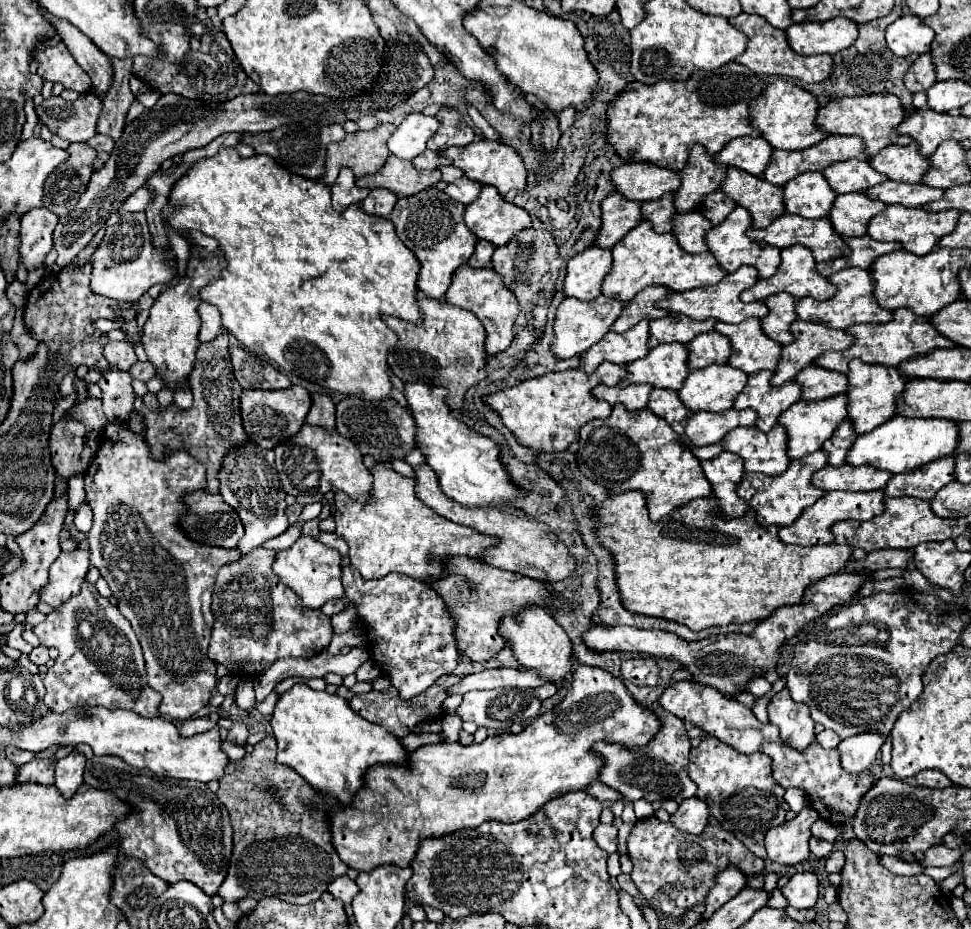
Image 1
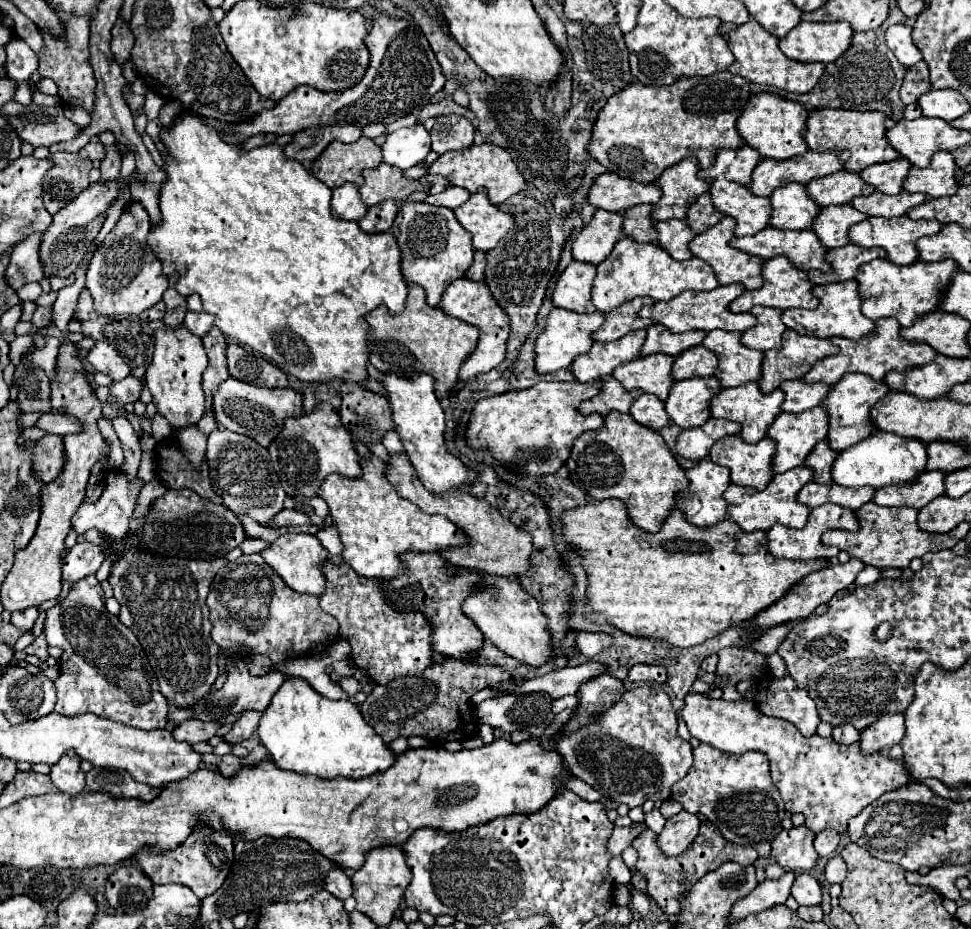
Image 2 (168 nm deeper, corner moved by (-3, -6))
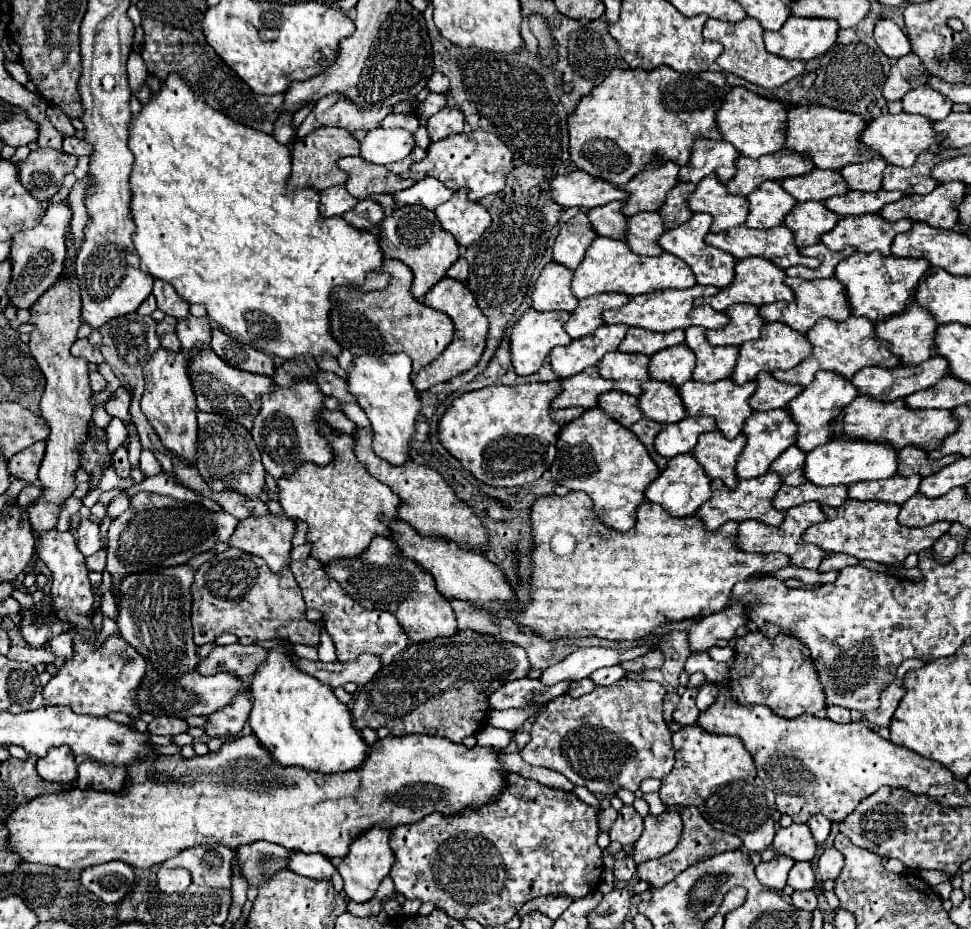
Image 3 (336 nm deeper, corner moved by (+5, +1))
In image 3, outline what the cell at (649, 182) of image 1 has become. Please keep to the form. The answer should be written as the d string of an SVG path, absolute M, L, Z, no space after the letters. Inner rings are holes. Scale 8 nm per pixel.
M575 170L551 180L553 198L561 206L579 206L579 208L597 208L607 202L619 200L625 202L629 194L619 190L603 178L593 178L583 170Z

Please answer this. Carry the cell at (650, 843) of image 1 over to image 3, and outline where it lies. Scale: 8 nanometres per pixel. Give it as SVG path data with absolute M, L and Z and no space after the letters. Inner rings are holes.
M683 808L681 810L681 818L683 818L683 834L679 840L679 846L675 846L675 850L671 850L669 854L657 858L657 860L649 860L637 866L637 878L645 880L649 884L649 888L661 888L667 882L671 882L677 874L681 874L683 870L687 870L689 866L707 860L715 854L721 852L729 852L729 850L737 850L741 848L741 840L733 834L723 834L719 830L715 830L701 814L697 808Z

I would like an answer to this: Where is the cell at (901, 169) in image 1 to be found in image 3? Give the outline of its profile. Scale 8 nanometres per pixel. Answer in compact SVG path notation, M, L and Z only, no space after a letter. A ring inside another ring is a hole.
M875 156L867 162L849 164L841 170L841 176L849 184L851 190L863 190L863 192L877 192L883 182L883 172L887 168L887 162L881 156Z

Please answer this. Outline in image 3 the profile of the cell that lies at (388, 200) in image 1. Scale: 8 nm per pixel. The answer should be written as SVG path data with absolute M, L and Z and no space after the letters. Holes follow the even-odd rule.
M367 198L359 200L359 204L343 214L343 220L359 230L373 230L385 218L385 210L379 202Z

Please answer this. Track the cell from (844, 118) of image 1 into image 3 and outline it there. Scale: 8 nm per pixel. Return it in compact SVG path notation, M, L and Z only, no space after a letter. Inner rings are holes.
M793 106L793 110L787 112L787 142L785 146L789 150L797 150L805 156L809 156L817 168L829 168L829 170L841 170L847 164L865 162L877 156L877 150L871 146L861 144L859 136L867 128L867 122L849 112L839 112L829 106Z

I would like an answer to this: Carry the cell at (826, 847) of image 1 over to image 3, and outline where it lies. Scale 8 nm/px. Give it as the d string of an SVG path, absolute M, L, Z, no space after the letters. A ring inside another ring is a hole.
M817 814L817 816L811 816L811 818L809 818L807 826L811 828L811 834L813 834L817 846L821 846L821 844L827 840L827 836L829 836L829 826L831 826L831 822L829 822L825 816Z

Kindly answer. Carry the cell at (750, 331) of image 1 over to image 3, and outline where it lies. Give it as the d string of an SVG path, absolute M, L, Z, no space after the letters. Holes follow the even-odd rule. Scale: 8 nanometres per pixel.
M689 326L685 330L685 344L697 356L697 368L693 380L697 382L715 382L729 378L737 366L739 348L737 346L709 346L705 338L707 330L701 326Z

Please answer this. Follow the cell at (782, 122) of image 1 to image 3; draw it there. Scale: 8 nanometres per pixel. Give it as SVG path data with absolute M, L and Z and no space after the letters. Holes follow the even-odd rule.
M737 86L727 94L723 106L719 108L717 126L723 132L723 138L731 142L743 156L759 158L763 154L773 154L783 150L785 130L787 130L787 110L777 100L761 98L755 92Z

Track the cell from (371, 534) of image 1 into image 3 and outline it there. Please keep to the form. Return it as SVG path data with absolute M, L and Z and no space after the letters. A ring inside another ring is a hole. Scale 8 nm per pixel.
M329 426L321 432L331 440L331 448L337 454L335 462L327 466L303 464L291 478L281 478L277 484L281 490L279 504L283 506L283 512L293 520L309 524L307 540L313 542L311 554L329 564L333 560L359 558L375 536L391 538L391 530L383 518L399 520L397 510L401 506L401 498L395 496L389 486L377 482L377 478L373 478L365 466L357 462L357 456L353 454L353 436L335 432Z

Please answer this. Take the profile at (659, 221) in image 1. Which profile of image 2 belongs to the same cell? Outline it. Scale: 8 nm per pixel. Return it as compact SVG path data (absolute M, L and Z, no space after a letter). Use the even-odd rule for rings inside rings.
M635 205L623 213L623 233L637 243L653 243L655 229L651 221L651 205Z

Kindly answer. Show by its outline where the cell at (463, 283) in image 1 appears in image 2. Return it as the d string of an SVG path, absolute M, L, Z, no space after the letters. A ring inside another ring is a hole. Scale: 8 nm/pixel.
M469 279L453 281L443 293L441 311L455 317L455 319L461 319L469 325L475 325L479 329L479 341L477 341L475 351L469 353L465 357L465 361L461 363L459 379L457 379L459 383L465 383L465 381L469 381L471 377L475 377L479 373L491 371L493 367L497 367L503 361L505 341L509 337L509 317L505 317L505 313L501 313L499 305L493 301L493 297L489 293L489 287L485 283L475 283L475 281L469 281Z

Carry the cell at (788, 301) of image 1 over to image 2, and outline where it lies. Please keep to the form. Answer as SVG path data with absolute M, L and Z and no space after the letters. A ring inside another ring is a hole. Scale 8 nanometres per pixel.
M759 305L751 309L751 315L757 317L757 323L741 335L741 343L757 351L781 349L781 335L785 331L785 325L781 325L781 309Z

